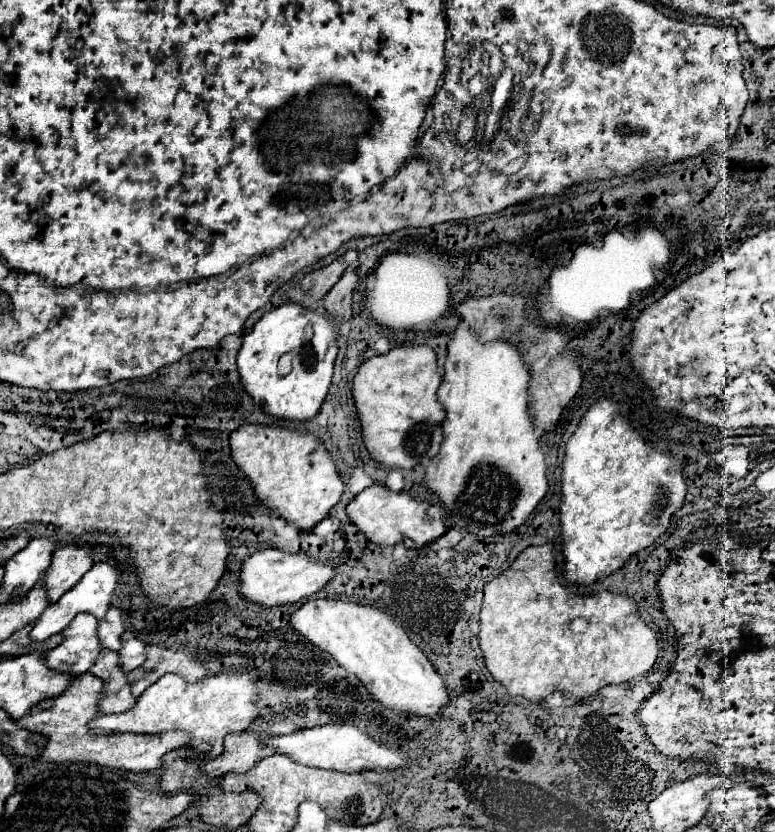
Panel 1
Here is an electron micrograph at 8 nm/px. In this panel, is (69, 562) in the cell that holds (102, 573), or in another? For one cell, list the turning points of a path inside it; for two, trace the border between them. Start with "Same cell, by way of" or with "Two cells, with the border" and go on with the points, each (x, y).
Two cells, with the border (49, 603), (57, 602), (70, 588), (73, 588), (82, 579), (82, 576), (95, 563)

